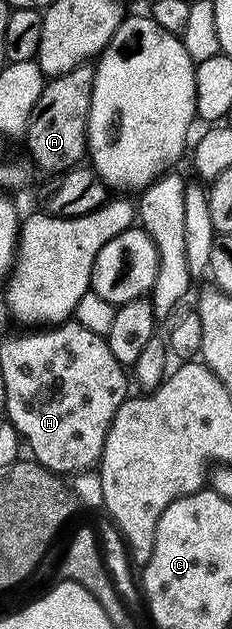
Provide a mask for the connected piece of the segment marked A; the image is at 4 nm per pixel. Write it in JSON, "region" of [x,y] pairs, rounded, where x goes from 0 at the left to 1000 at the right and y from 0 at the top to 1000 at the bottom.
{"region":[[[384,105],[315,108],[289,118],[216,126],[181,143],[99,224],[125,234],[129,251],[207,277],[293,273],[353,259],[349,246],[371,246],[401,118],[405,110]]]}

